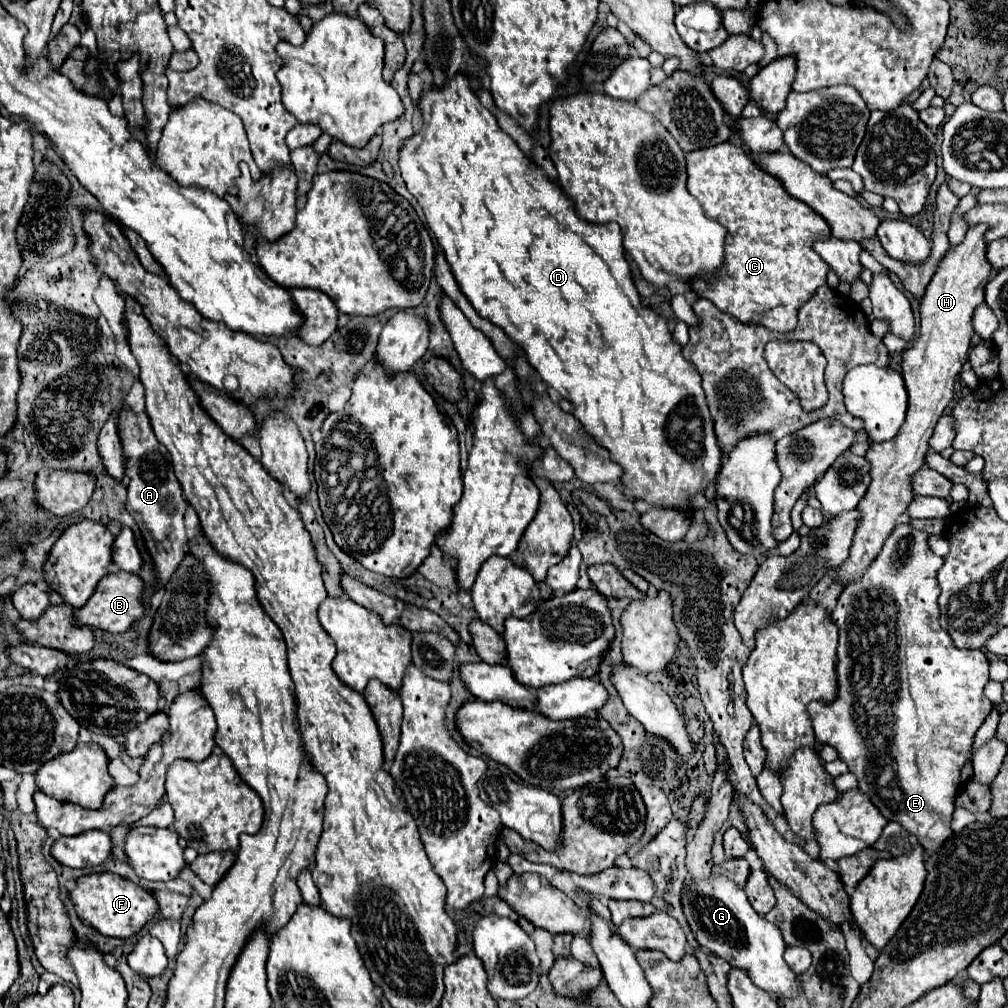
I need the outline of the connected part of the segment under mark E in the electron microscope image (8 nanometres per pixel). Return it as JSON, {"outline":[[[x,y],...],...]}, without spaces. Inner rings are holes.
{"outline":[[[910,523],[898,525],[892,535],[886,539],[882,553],[878,559],[866,569],[864,577],[850,587],[846,587],[838,599],[836,609],[832,611],[832,621],[840,631],[840,643],[838,643],[838,663],[836,663],[836,673],[838,673],[838,697],[832,705],[824,703],[810,703],[808,711],[814,723],[814,733],[818,743],[822,745],[832,745],[838,749],[838,757],[848,765],[850,773],[856,775],[860,791],[870,797],[870,801],[880,809],[880,813],[888,821],[898,821],[910,835],[918,839],[918,843],[924,847],[926,853],[938,851],[944,845],[944,839],[952,835],[952,813],[954,813],[954,799],[958,793],[958,783],[960,783],[960,769],[970,757],[972,741],[978,731],[978,727],[986,721],[988,713],[992,711],[992,703],[984,695],[984,685],[988,683],[988,659],[982,651],[974,649],[958,649],[954,647],[950,635],[940,627],[938,623],[938,597],[940,597],[940,585],[938,585],[938,569],[944,565],[944,557],[934,555],[934,551],[928,545],[928,535],[924,531],[916,531]]]}

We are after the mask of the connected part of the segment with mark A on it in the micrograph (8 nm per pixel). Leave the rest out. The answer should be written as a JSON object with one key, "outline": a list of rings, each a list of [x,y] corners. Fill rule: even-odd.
{"outline":[[[122,405],[120,437],[122,437],[122,445],[124,445],[124,455],[128,457],[126,475],[130,477],[130,483],[127,486],[126,509],[136,519],[140,531],[146,539],[146,547],[154,559],[158,581],[160,581],[160,585],[164,585],[176,571],[176,565],[186,555],[184,543],[188,539],[186,539],[186,531],[184,531],[184,511],[186,511],[188,503],[182,495],[182,487],[178,483],[178,479],[174,477],[170,453],[154,437],[148,415],[134,415],[128,405]]]}

